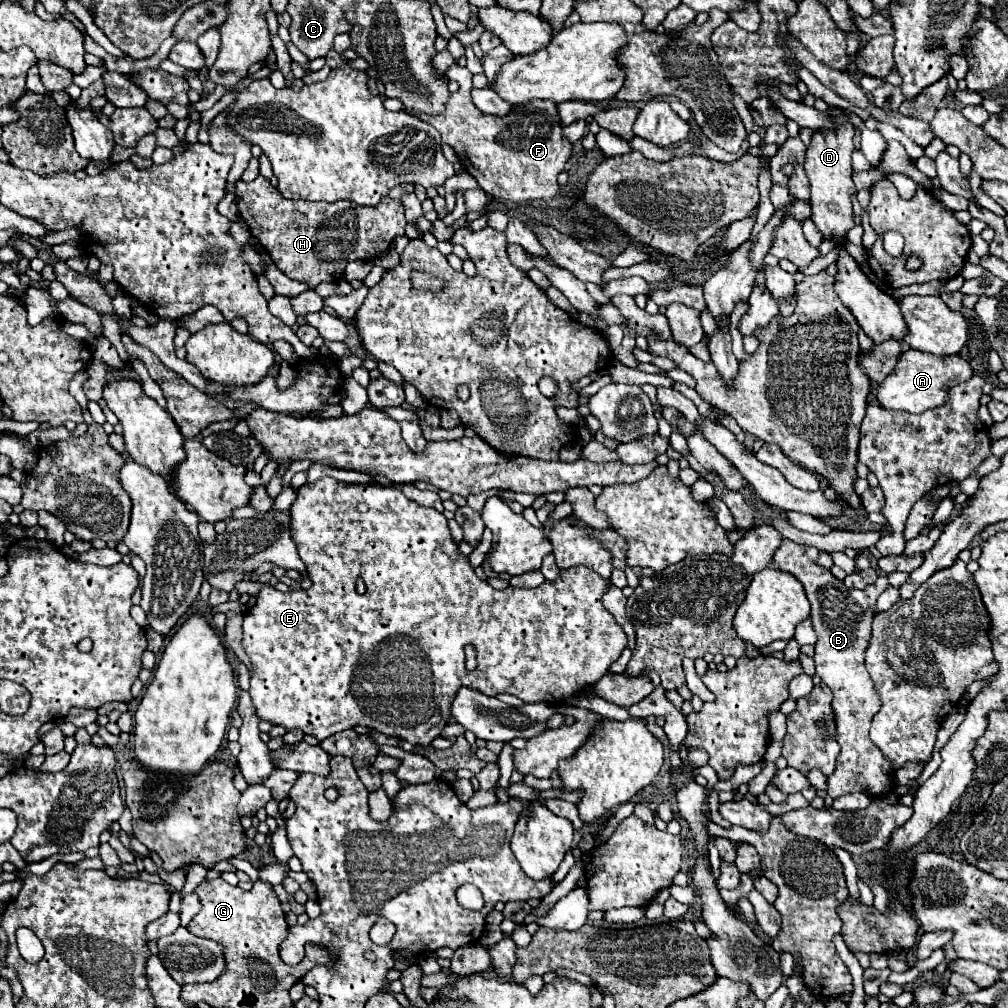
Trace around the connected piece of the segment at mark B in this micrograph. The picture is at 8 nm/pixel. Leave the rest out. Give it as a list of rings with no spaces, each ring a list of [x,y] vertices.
[[[785,538],[774,554],[774,564],[780,570],[794,574],[806,588],[806,596],[812,604],[810,620],[818,634],[816,642],[816,674],[822,682],[832,690],[832,708],[836,718],[836,740],[840,744],[840,756],[836,760],[836,770],[828,776],[828,794],[832,798],[864,792],[870,798],[880,798],[890,792],[892,782],[892,764],[884,760],[884,754],[872,744],[868,730],[874,714],[880,710],[880,696],[876,696],[876,688],[868,670],[864,668],[864,648],[868,648],[868,636],[872,632],[872,616],[876,614],[876,600],[886,590],[886,578],[878,578],[866,590],[850,590],[832,576],[830,570],[816,566],[818,550],[810,546],[796,544]]]

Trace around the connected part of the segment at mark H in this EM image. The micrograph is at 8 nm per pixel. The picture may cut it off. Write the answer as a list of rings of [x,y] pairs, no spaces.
[[[258,176],[254,182],[236,182],[236,202],[242,220],[248,224],[250,234],[266,246],[270,258],[288,278],[298,282],[308,282],[310,286],[318,286],[322,282],[338,282],[346,270],[346,264],[352,260],[372,260],[374,256],[386,252],[396,236],[404,236],[404,206],[400,200],[384,198],[376,206],[358,206],[350,200],[338,200],[332,204],[324,202],[304,202],[304,200],[286,200],[280,196],[278,188],[270,184],[268,178]]]

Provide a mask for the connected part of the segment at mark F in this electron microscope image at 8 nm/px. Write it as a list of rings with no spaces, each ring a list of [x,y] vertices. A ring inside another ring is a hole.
[[[452,38],[448,52],[454,56],[454,64],[448,68],[446,76],[460,84],[460,90],[450,94],[446,110],[440,112],[440,116],[418,114],[418,118],[426,120],[442,134],[442,142],[456,150],[468,174],[472,174],[496,200],[528,202],[556,196],[560,190],[556,176],[564,170],[566,160],[572,156],[572,142],[562,134],[556,104],[552,104],[552,100],[528,100],[528,104],[512,106],[508,116],[482,114],[474,108],[470,98],[473,75],[468,68],[460,68],[457,63],[458,58],[464,56],[464,46]]]

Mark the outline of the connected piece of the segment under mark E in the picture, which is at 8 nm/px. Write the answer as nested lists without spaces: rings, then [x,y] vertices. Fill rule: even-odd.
[[[320,478],[316,482],[306,482],[302,488],[298,488],[298,498],[290,508],[290,516],[292,516],[292,538],[298,546],[300,558],[306,564],[306,572],[312,580],[312,586],[308,590],[296,590],[296,592],[278,592],[272,586],[264,586],[256,598],[256,606],[252,606],[244,614],[244,648],[254,664],[250,676],[250,698],[256,706],[256,716],[270,724],[284,726],[286,730],[300,728],[304,734],[312,734],[318,740],[324,740],[328,736],[334,736],[338,732],[362,724],[386,736],[394,736],[410,744],[428,746],[434,738],[442,734],[442,728],[448,724],[452,696],[456,696],[460,686],[480,690],[488,696],[506,692],[518,696],[522,702],[550,702],[552,696],[552,704],[560,704],[564,696],[576,694],[596,684],[596,680],[600,680],[608,672],[610,664],[616,662],[626,648],[624,630],[602,604],[602,596],[608,590],[608,584],[612,584],[612,580],[604,580],[600,574],[590,572],[590,568],[580,566],[580,568],[562,570],[558,580],[554,582],[544,580],[538,588],[510,586],[506,590],[494,590],[486,580],[480,580],[476,576],[468,556],[460,554],[444,514],[440,514],[434,508],[426,508],[408,500],[404,492],[396,486],[376,486],[376,484],[364,486],[364,484],[338,482],[334,478]],[[358,578],[362,578],[366,584],[366,592],[362,596],[356,592]],[[466,644],[474,644],[478,652],[478,668],[472,672],[466,670],[464,666]]]

